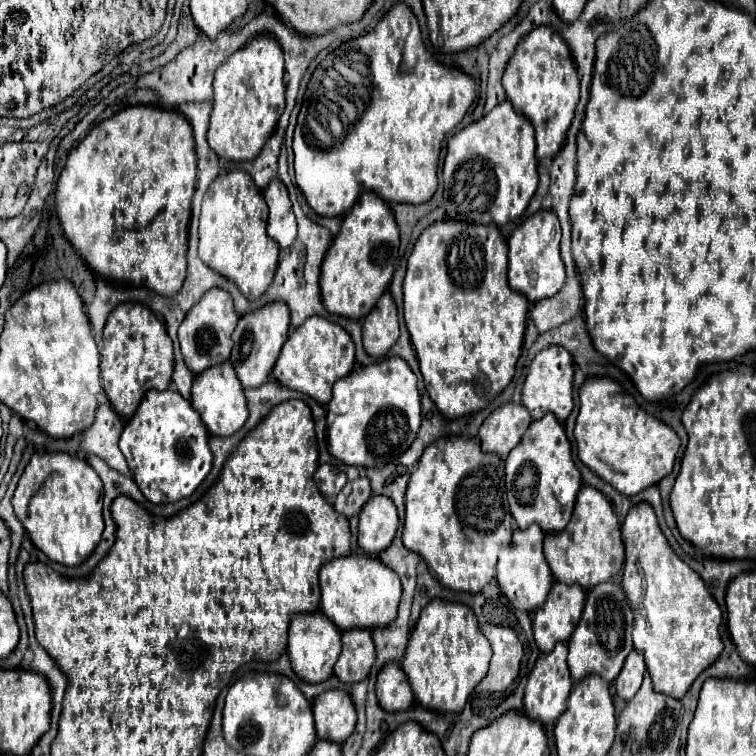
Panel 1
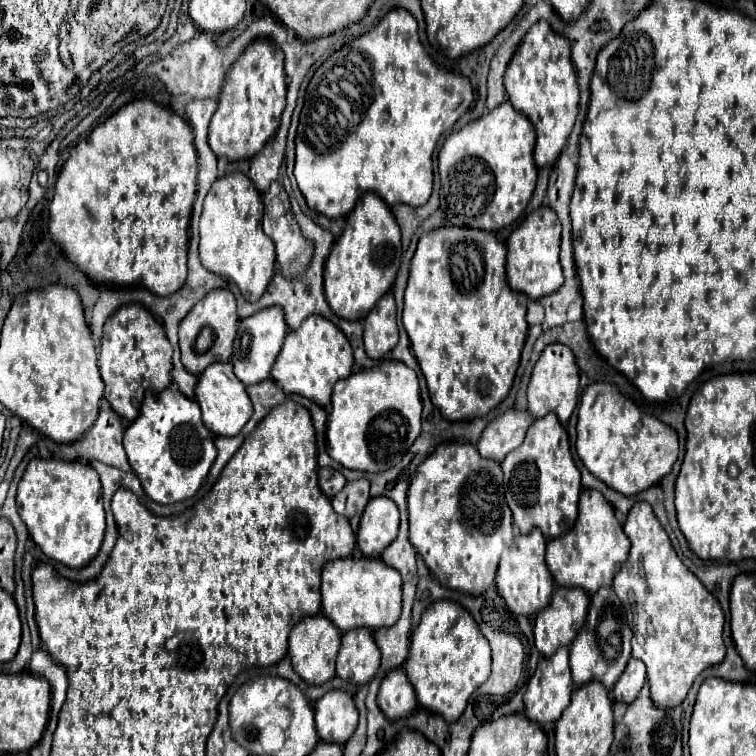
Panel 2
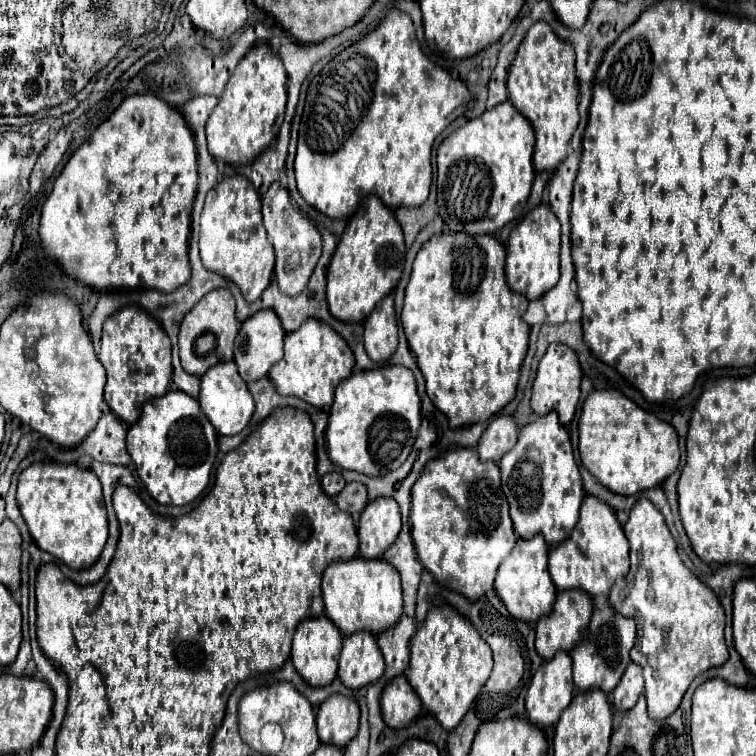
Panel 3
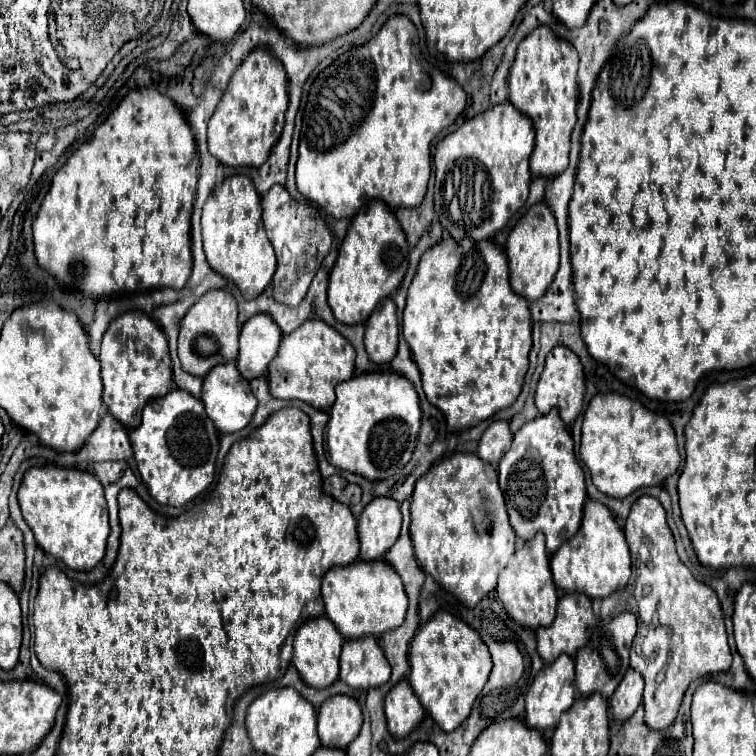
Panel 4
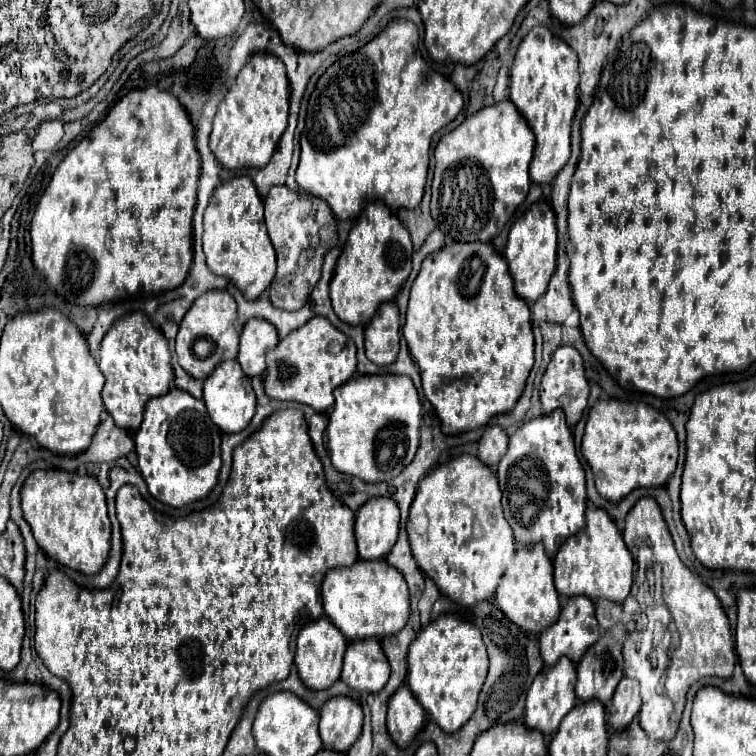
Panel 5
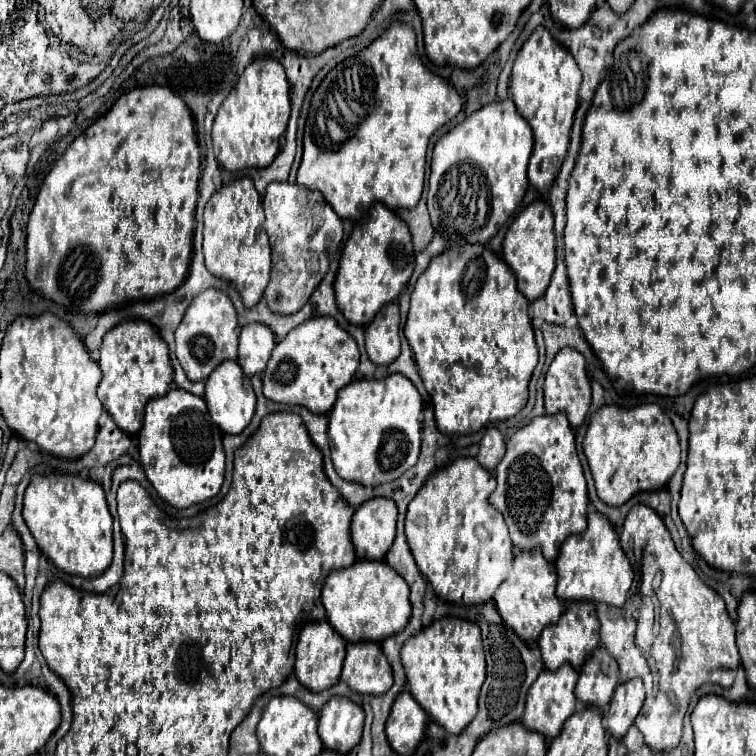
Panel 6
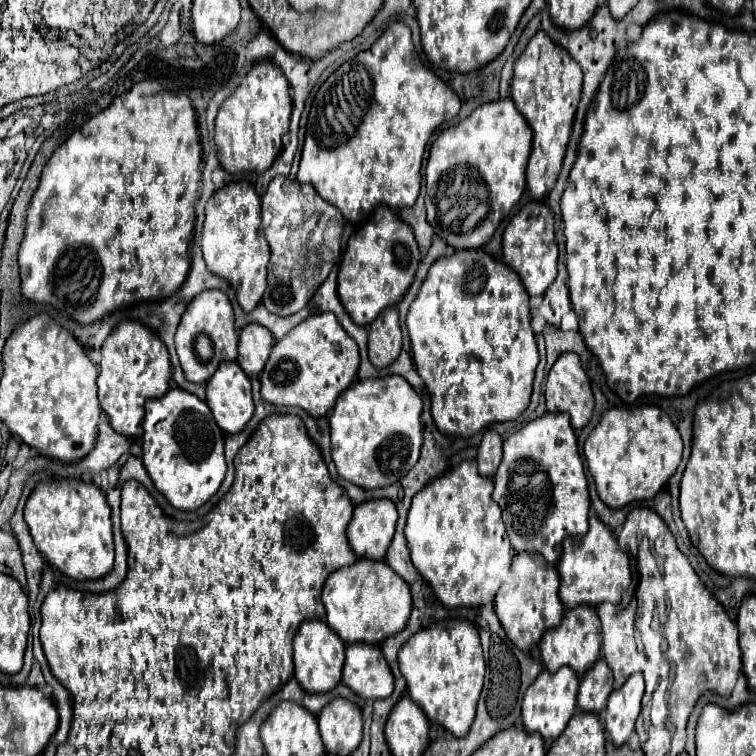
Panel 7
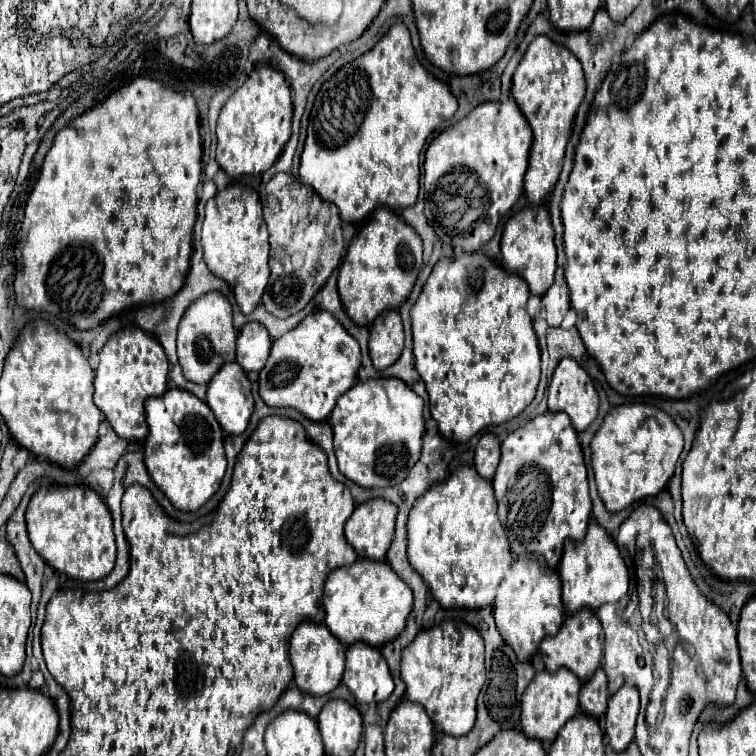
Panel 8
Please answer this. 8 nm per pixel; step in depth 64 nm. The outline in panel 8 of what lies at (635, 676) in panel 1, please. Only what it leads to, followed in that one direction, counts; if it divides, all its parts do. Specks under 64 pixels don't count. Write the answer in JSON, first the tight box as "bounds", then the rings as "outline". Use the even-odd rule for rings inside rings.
{"bounds":[606,684,640,752],"outline":[[[624,684],[614,696],[610,696],[606,710],[606,734],[614,752],[626,750],[632,742],[638,710],[640,694],[636,684]]]}

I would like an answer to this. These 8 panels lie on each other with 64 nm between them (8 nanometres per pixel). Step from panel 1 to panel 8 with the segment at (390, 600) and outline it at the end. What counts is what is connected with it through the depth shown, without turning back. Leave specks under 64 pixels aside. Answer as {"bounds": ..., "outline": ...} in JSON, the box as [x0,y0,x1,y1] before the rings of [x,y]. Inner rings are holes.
{"bounds":[324,560,412,648],"outline":[[[356,560],[350,566],[336,568],[326,578],[324,586],[324,610],[326,610],[326,626],[342,644],[364,642],[368,646],[380,648],[386,642],[400,636],[406,628],[408,614],[412,612],[412,590],[392,568],[388,562],[374,560]]]}

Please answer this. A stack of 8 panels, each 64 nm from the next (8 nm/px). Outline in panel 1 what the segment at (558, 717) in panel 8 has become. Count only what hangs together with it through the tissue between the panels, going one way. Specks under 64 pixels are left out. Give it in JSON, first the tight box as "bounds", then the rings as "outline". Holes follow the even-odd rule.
{"bounds":[524,642,572,724],"outline":[[[558,642],[552,652],[540,654],[540,658],[534,664],[534,670],[528,676],[526,688],[524,688],[524,712],[528,718],[538,720],[542,724],[552,724],[566,708],[566,698],[572,688],[572,678],[566,666],[568,646],[564,642]]]}

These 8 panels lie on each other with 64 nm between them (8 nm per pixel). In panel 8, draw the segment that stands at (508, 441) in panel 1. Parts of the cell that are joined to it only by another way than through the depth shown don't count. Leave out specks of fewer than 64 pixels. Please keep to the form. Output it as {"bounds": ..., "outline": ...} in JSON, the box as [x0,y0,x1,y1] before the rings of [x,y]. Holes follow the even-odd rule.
{"bounds":[474,432,500,480],"outline":[[[486,432],[476,446],[474,466],[482,478],[492,480],[498,462],[500,462],[500,442],[492,432]]]}

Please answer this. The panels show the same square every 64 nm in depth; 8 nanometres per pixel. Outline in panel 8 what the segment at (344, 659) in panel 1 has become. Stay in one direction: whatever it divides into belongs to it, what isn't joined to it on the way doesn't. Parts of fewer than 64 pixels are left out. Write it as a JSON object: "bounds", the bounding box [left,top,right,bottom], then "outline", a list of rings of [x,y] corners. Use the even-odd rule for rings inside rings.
{"bounds":[342,644,394,704],"outline":[[[352,644],[346,650],[346,670],[344,670],[344,678],[342,682],[350,688],[350,692],[356,696],[358,702],[370,704],[370,702],[384,702],[392,690],[394,690],[394,682],[388,670],[388,664],[382,656],[382,652],[378,648],[370,648],[368,644]]]}

